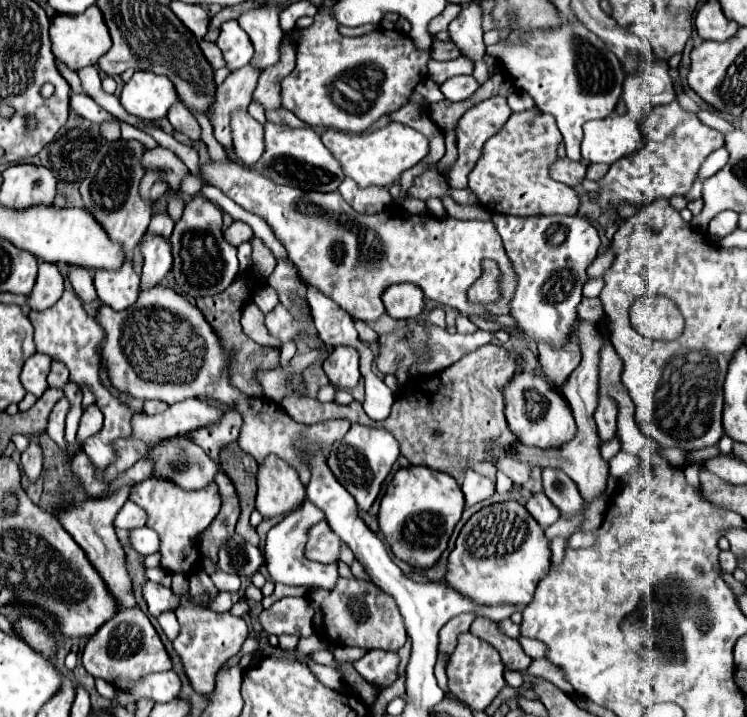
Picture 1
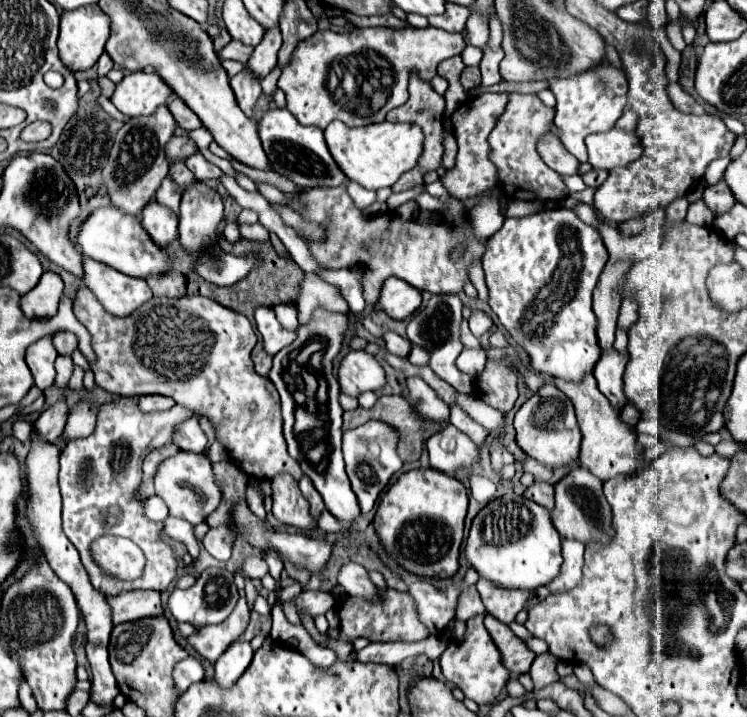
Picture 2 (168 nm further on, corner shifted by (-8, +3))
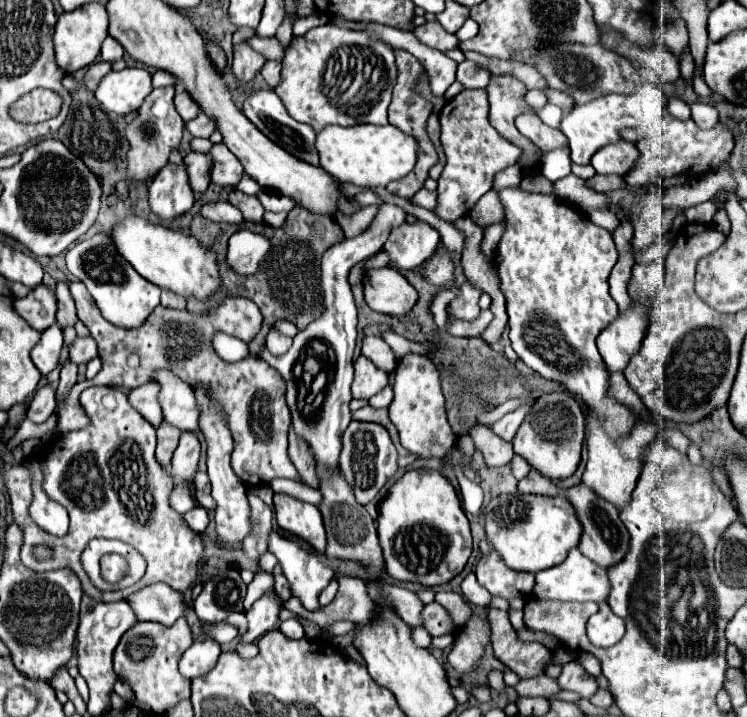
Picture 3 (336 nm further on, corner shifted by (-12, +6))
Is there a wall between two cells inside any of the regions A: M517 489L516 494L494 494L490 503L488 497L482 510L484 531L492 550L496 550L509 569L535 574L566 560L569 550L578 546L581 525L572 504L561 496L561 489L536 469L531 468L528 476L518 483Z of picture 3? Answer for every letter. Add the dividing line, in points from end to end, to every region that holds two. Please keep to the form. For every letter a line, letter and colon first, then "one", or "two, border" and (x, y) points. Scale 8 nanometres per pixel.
A: two, border (518, 492), (550, 496), (560, 494)

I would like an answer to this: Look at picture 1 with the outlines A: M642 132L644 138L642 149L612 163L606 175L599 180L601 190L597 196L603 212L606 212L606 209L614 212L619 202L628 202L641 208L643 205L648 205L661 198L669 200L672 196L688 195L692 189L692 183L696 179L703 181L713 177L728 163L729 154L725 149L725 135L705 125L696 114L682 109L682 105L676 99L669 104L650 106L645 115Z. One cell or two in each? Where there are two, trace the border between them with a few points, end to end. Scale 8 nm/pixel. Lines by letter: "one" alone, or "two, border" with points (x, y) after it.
A: two, border (724, 146), (716, 148), (703, 161), (697, 172), (697, 178)

